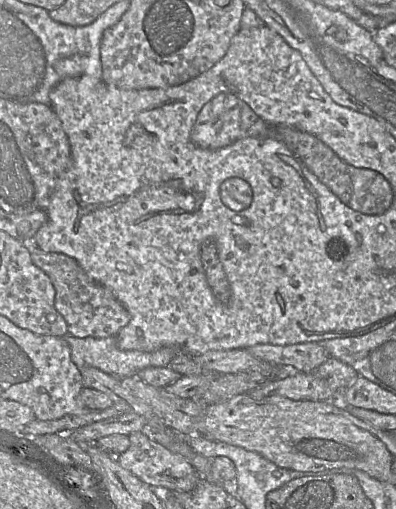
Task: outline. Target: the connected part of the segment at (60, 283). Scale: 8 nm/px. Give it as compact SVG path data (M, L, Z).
M31 243L31 259L51 279L55 288L55 308L67 323L68 335L79 338L104 338L118 334L130 321L130 314L114 294L91 279L72 257L44 252Z

